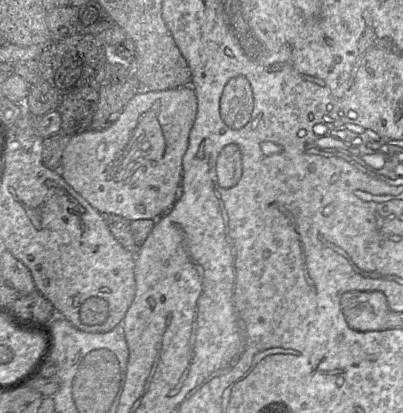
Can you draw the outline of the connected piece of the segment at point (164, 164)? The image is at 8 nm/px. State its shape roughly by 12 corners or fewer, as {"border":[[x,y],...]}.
{"border":[[191,85],[140,89],[67,137],[59,172],[101,214],[178,199]]}

